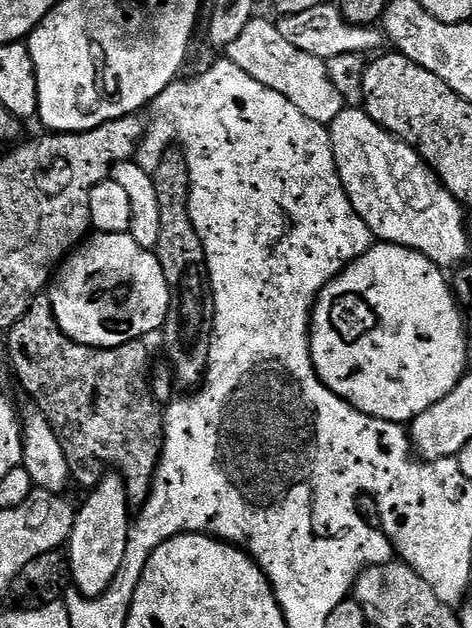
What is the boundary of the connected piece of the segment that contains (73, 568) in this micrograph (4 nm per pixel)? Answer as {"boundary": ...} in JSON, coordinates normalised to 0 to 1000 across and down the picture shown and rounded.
{"boundary":[[[227,753],[199,777],[182,783],[184,796],[167,801],[159,815],[159,834],[138,882],[146,898],[146,922],[157,939],[186,954],[201,954],[231,938],[231,925],[256,906],[256,887],[265,887],[265,868],[278,847],[280,822],[269,822],[269,772],[258,756]]]}

